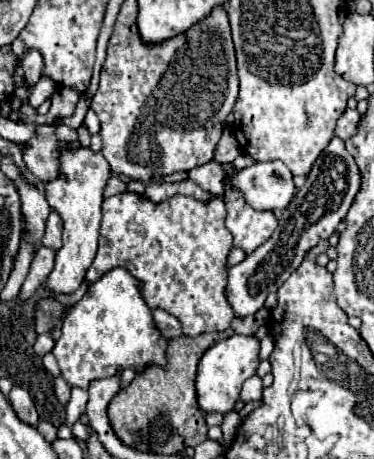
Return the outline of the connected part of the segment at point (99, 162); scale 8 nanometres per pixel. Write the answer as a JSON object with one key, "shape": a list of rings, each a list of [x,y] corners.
{"shape":[[[66,143],[60,149],[58,165],[60,165],[60,175],[48,183],[42,183],[40,187],[48,205],[64,221],[64,229],[62,229],[64,245],[56,251],[56,265],[54,265],[54,271],[48,275],[46,283],[50,291],[74,293],[84,281],[84,275],[96,255],[100,219],[102,219],[102,209],[100,209],[102,191],[110,177],[110,165],[102,153],[94,153],[92,149],[82,147],[82,145],[78,149],[72,149],[70,143]]]}

